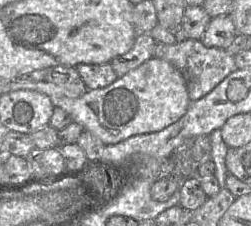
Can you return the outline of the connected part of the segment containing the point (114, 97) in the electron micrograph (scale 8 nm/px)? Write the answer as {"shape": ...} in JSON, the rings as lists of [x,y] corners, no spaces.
{"shape":[[[156,57],[118,77],[107,87],[87,90],[78,98],[66,96],[62,88],[57,99],[58,107],[64,109],[72,121],[105,145],[116,144],[134,135],[161,131],[178,121],[191,103],[182,74],[169,62]]]}

